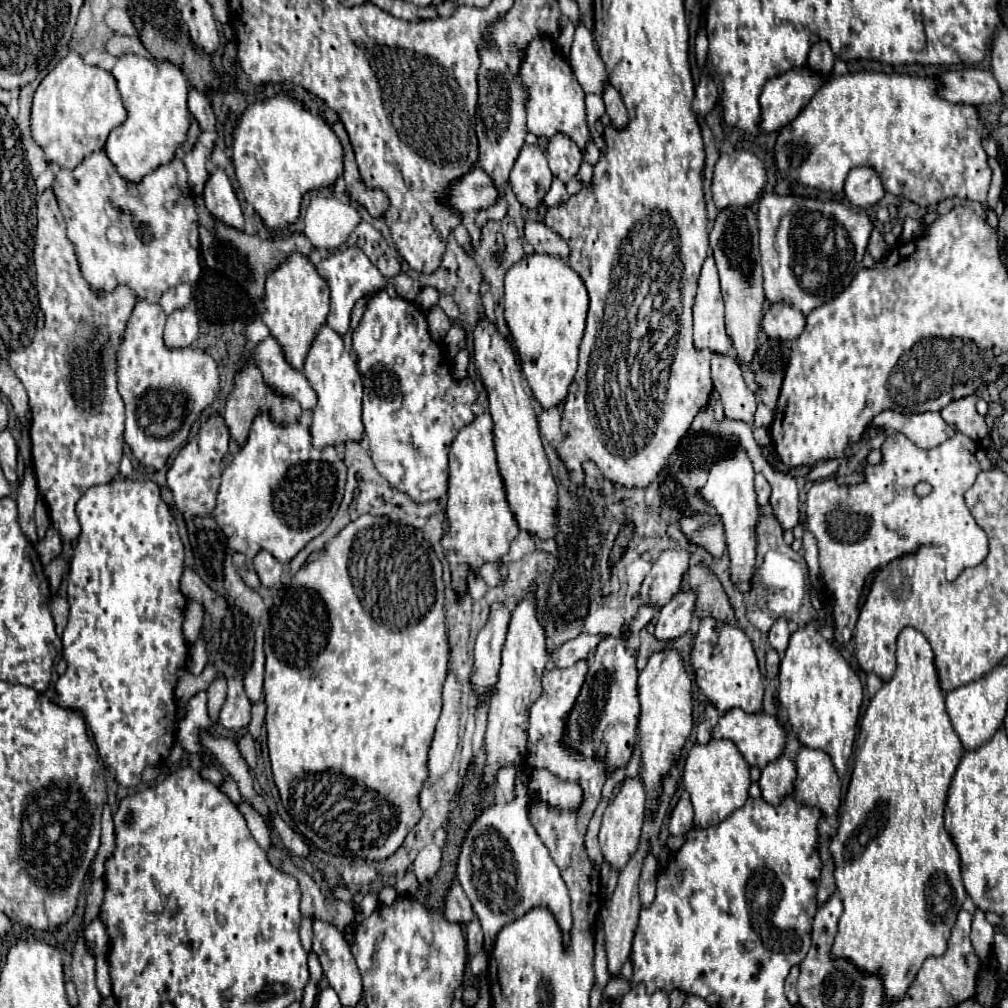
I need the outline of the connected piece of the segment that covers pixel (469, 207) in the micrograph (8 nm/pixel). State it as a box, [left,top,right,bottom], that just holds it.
[448,168,498,214]

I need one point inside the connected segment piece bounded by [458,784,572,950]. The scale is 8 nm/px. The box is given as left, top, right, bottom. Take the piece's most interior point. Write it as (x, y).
(505, 869)

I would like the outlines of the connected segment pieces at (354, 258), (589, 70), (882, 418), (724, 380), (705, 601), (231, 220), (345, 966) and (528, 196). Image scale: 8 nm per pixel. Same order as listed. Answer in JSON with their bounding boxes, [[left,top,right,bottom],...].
[[316,246,416,336],[568,24,608,94],[872,410,956,448],[712,356,756,422],[682,566,734,622],[204,170,244,230],[312,918,362,1006],[510,144,552,208]]

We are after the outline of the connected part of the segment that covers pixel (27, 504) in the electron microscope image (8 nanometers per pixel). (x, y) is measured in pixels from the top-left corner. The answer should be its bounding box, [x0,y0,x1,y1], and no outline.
[16,468,39,544]

